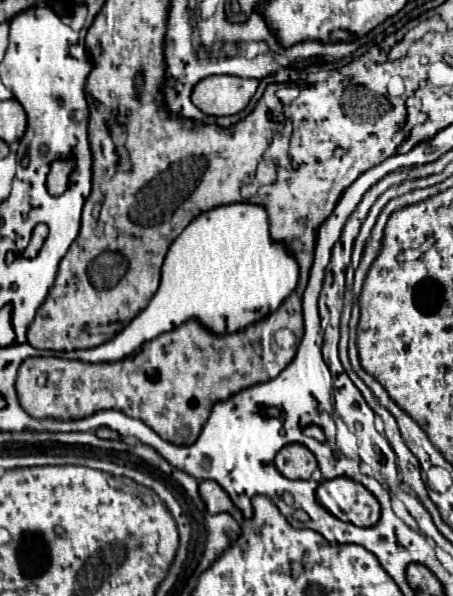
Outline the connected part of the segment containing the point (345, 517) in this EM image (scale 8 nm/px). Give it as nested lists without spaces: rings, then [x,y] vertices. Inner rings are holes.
[[[348,477],[322,481],[316,496],[334,517],[358,527],[374,527],[380,519],[378,499],[362,483]]]

